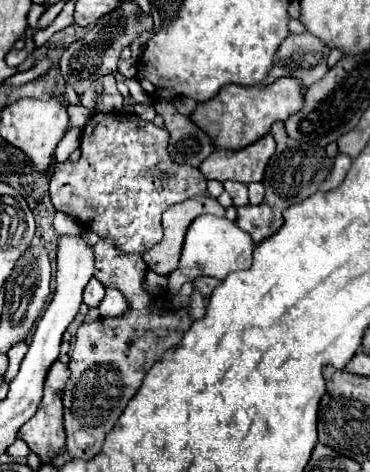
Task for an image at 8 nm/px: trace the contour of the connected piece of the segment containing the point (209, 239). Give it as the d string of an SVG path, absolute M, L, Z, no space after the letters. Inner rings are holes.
M201 214L187 230L183 254L178 268L168 276L168 292L176 294L186 282L197 276L213 276L223 280L235 270L251 268L251 252L255 242L247 232L243 232L235 222L227 218L217 218L213 214Z

